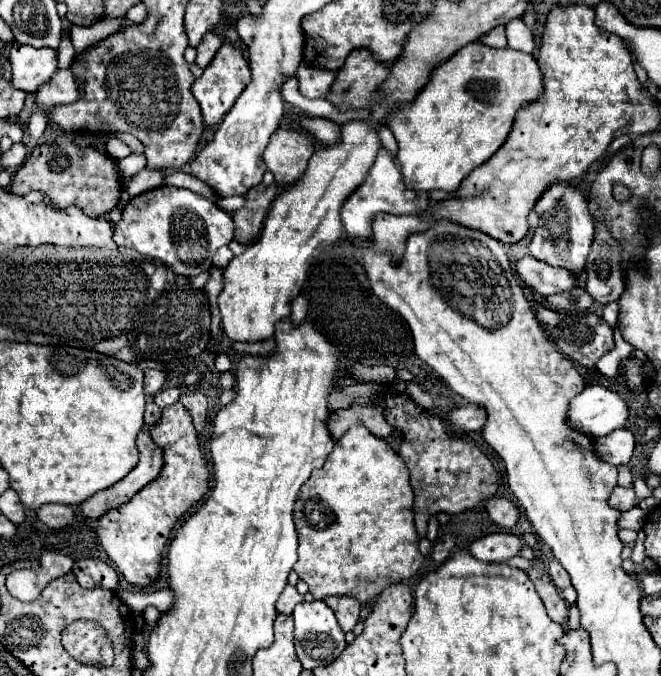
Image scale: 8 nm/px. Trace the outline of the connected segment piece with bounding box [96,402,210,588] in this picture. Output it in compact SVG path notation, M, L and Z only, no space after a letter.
M180 402L162 410L162 418L152 430L152 440L164 448L162 474L142 488L140 494L136 494L130 502L100 516L96 528L98 540L108 558L118 566L124 580L138 588L150 586L158 580L166 544L178 528L180 518L188 514L188 510L208 492L210 482L210 470L206 458L200 452L198 434L188 410Z

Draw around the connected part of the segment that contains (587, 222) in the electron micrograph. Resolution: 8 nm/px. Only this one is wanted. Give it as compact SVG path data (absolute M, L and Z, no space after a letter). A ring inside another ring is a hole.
M558 182L542 194L534 210L540 214L540 224L528 246L530 256L550 266L564 268L574 276L580 276L586 268L590 244L594 240L594 222L588 212L588 200L584 198L584 194L566 182Z

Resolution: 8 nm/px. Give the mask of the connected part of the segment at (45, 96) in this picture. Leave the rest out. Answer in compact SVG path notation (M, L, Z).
M68 68L68 70L58 70L50 82L42 84L40 90L34 92L34 96L36 96L38 108L50 108L50 106L58 106L58 104L76 102L80 92L78 92L78 84Z

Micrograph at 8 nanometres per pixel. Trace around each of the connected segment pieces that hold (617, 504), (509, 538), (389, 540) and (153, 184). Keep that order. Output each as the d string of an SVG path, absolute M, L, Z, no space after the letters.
M616 486L616 490L612 492L612 496L608 498L608 504L616 510L630 510L638 504L638 498L636 498L636 492L634 488L622 488L622 486Z
M498 532L498 534L488 534L480 540L476 540L468 552L476 556L480 562L504 562L512 556L516 556L522 548L522 540L516 534L508 532Z
M352 426L336 442L326 464L320 470L314 470L300 490L300 500L294 508L294 524L300 538L294 572L310 586L310 594L316 600L324 600L330 594L346 594L364 606L390 584L412 578L424 562L424 556L418 550L420 538L414 528L412 504L414 492L404 460L364 426Z
M144 168L144 170L140 170L138 174L134 174L134 176L130 178L126 192L128 192L130 198L140 196L142 192L148 192L148 190L152 190L152 188L160 188L160 186L164 184L164 178L166 178L164 170Z

